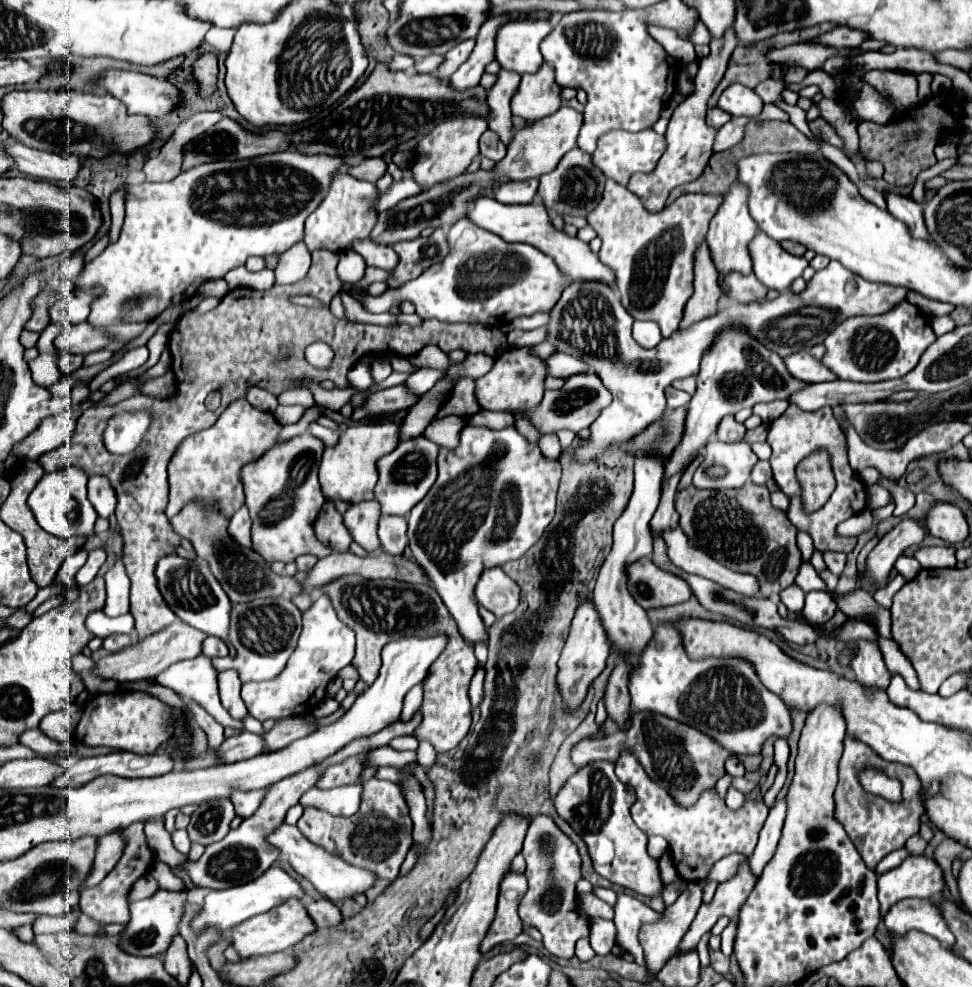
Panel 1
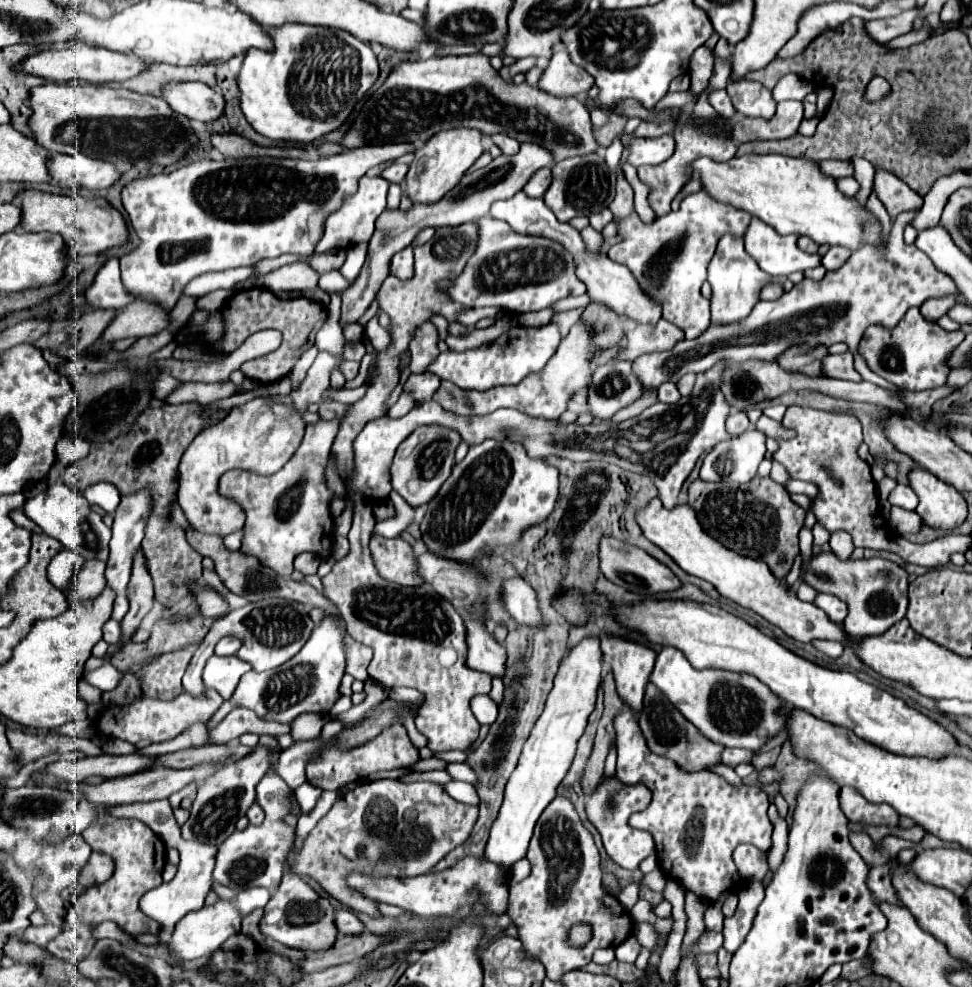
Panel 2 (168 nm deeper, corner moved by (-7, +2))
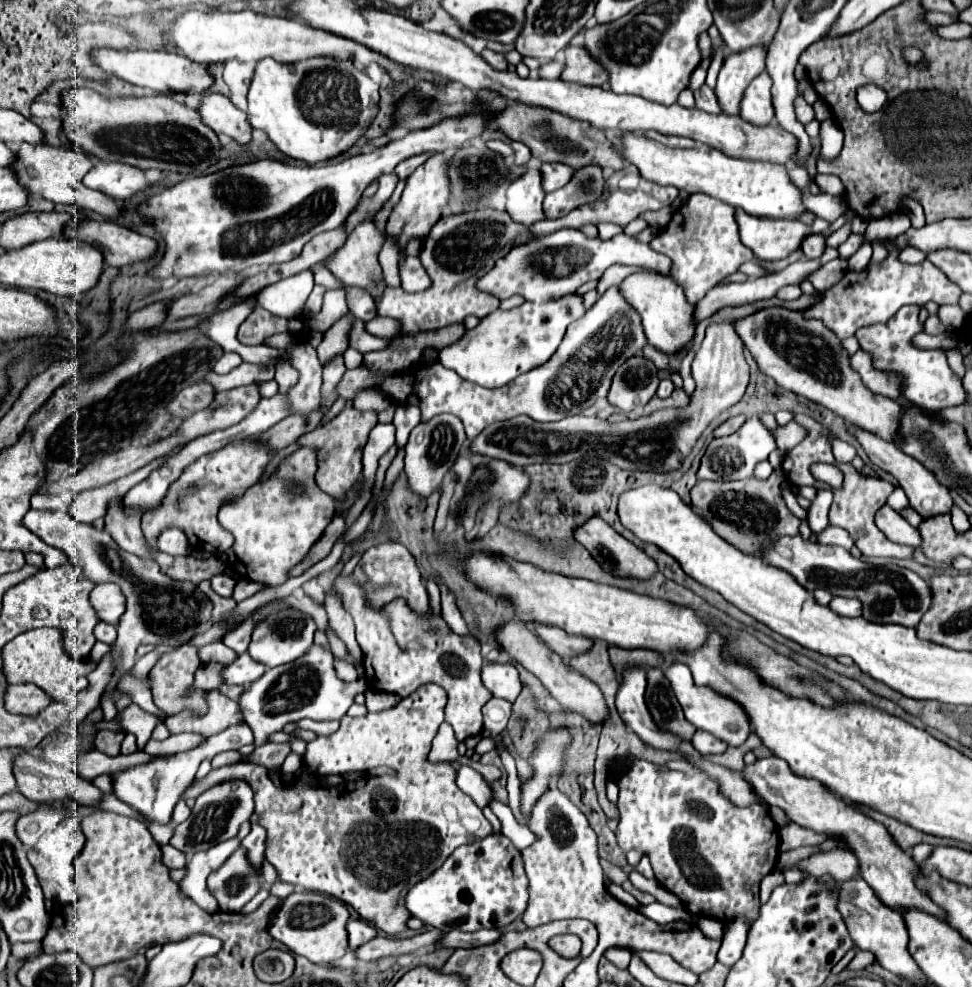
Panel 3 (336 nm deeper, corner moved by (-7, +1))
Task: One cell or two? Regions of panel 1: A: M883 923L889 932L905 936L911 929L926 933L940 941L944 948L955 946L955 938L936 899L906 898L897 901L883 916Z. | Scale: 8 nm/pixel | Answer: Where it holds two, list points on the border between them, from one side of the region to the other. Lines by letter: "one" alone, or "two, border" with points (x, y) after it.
A: one

